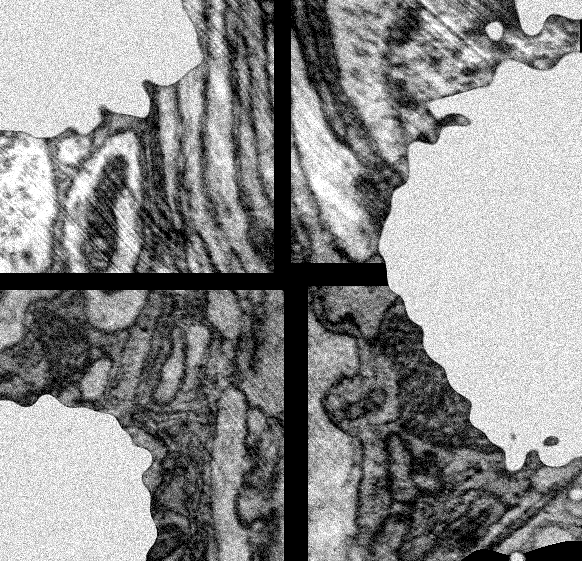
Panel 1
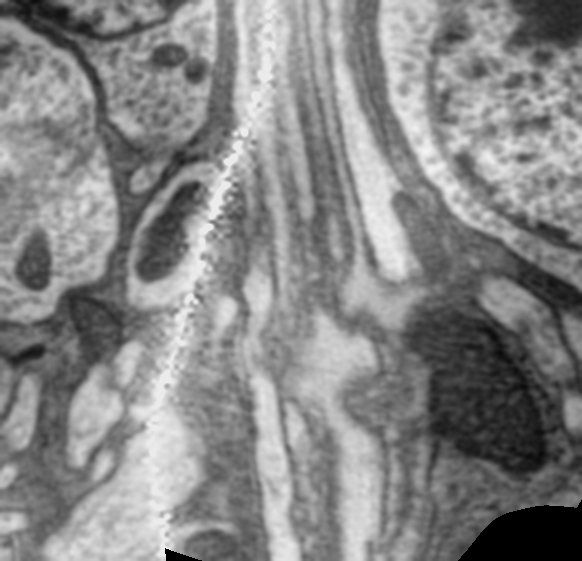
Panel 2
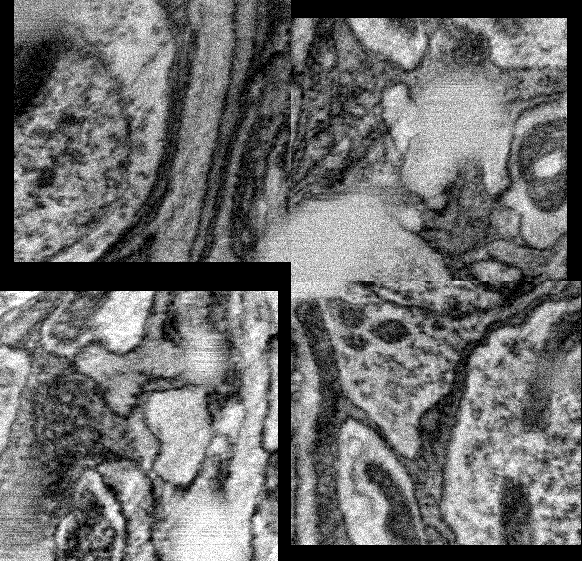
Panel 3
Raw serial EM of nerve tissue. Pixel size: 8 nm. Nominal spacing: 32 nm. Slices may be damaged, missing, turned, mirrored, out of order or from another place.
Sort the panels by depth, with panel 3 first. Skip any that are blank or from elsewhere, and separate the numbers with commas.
3, 2, 1

